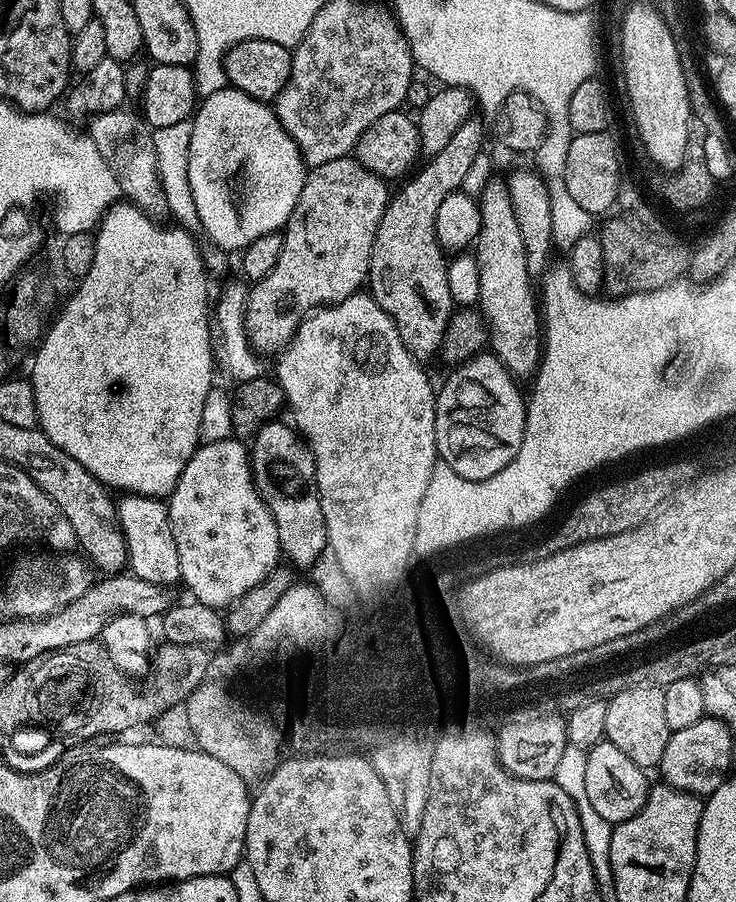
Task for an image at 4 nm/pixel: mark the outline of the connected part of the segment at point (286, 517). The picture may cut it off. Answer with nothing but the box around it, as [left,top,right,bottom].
[251,423,328,568]

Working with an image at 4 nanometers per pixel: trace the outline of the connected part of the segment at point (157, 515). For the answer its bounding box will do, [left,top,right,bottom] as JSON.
[115,492,179,585]

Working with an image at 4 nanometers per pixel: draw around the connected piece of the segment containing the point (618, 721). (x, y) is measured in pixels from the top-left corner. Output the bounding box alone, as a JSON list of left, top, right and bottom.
[606,687,673,770]

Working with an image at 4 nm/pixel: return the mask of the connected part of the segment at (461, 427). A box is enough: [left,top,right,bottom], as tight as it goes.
[436,354,526,480]

